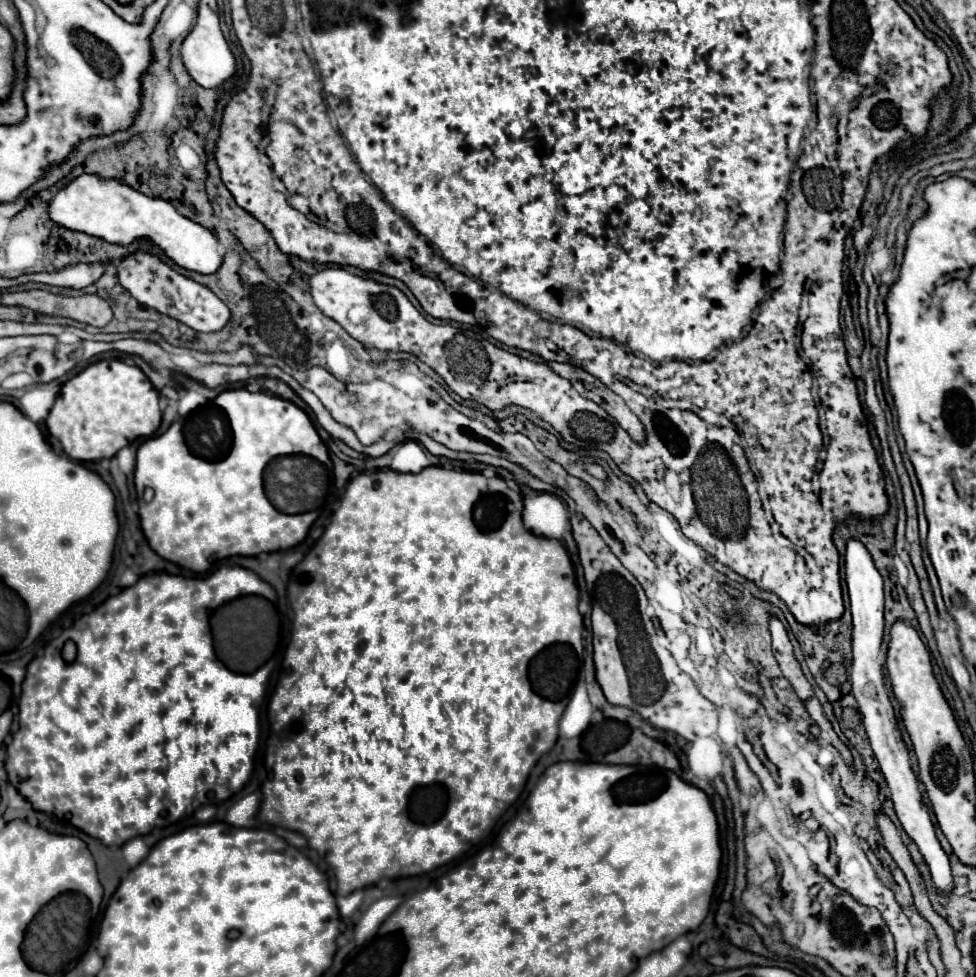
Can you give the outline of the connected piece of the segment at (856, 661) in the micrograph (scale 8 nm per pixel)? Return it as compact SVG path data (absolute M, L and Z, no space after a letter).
M857 538L847 540L847 552L845 552L845 582L849 588L849 600L851 600L851 614L853 614L853 666L851 666L851 692L859 704L859 712L863 714L863 726L867 730L871 748L875 752L875 758L879 762L879 768L889 784L889 790L893 792L893 804L897 818L905 832L911 836L911 840L919 846L925 862L929 864L933 882L941 894L951 892L953 878L951 878L951 866L949 858L943 852L935 828L929 820L929 812L923 806L923 798L919 792L919 782L911 770L909 764L909 750L903 742L901 730L895 720L895 712L889 700L889 694L885 690L883 682L883 658L881 658L881 640L883 640L883 578L879 570L873 564L873 558L865 544Z

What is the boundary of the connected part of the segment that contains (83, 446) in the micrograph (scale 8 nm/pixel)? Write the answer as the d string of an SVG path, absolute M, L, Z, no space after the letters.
M99 360L61 386L45 424L69 458L87 462L113 458L139 436L151 436L159 428L159 392L141 368L119 360Z

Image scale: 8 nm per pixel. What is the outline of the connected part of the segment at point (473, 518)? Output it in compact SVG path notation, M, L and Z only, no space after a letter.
M429 466L423 468L419 474L403 474L403 472L393 472L391 468L385 470L375 470L375 472L365 472L359 474L357 478L353 478L347 486L347 492L341 500L341 506L337 508L337 512L333 514L329 526L325 528L323 536L319 538L319 542L315 544L313 552L303 558L303 562L299 562L293 568L293 574L289 576L289 584L287 584L287 594L289 594L289 604L295 612L295 630L289 642L289 648L285 652L285 676L281 676L283 684L277 686L271 704L269 704L269 718L273 720L273 728L275 734L279 736L279 742L275 746L275 764L273 764L273 776L271 780L267 780L261 786L261 794L263 794L263 804L261 804L261 820L265 820L267 824L273 826L283 826L289 830L297 830L301 834L307 836L309 846L315 848L325 862L335 870L335 878L337 878L337 894L351 894L353 890L377 884L377 878L401 878L401 876L417 876L417 874L425 874L433 868L439 868L447 862L451 862L453 858L461 856L463 852L469 850L471 842L479 842L493 826L493 822L519 798L527 776L531 772L531 768L535 766L535 762L553 748L555 740L557 740L557 722L563 714L563 700L565 706L573 694L575 682L577 682L577 674L583 666L583 616L577 610L579 604L579 590L575 584L575 570L571 564L571 558L563 546L561 540L555 538L545 538L545 536L535 536L531 530L527 530L523 526L523 496L519 490L513 490L507 486L507 482L499 476L493 478L485 478L479 472L457 472L457 470L447 470L441 466Z

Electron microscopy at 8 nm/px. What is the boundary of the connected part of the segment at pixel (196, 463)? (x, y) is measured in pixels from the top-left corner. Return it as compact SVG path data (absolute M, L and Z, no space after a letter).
M245 388L221 392L219 398L225 400L225 408L217 406L215 402L207 402L187 416L177 418L165 434L145 440L137 450L137 494L143 494L145 488L155 490L155 498L151 502L143 502L139 496L139 516L145 538L159 556L191 572L205 572L203 562L207 564L207 560L217 562L229 556L257 556L261 552L275 552L279 548L287 550L305 540L320 512L283 514L273 508L265 496L261 476L271 458L285 454L307 454L317 458L328 469L332 468L327 446L317 434L311 418L293 402L267 392L249 392Z

